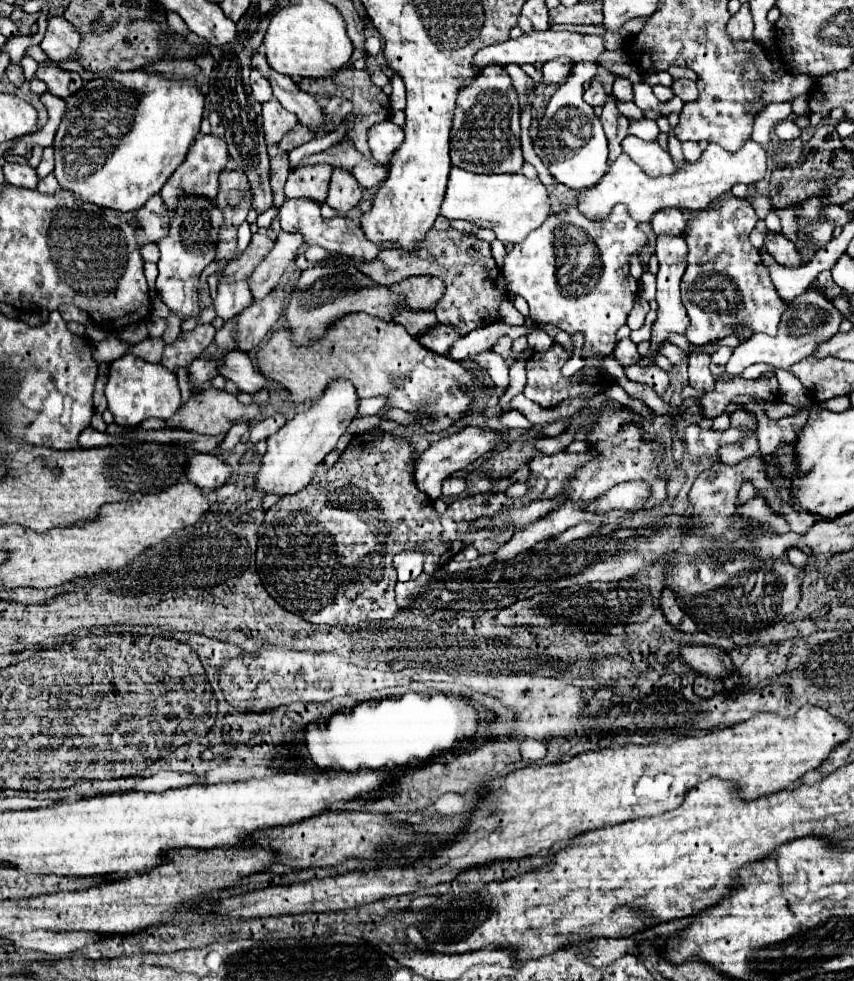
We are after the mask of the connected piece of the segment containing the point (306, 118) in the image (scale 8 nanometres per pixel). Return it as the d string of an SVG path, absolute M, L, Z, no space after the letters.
M254 51L252 55L252 69L260 69L260 73L264 75L264 79L268 79L268 83L272 85L274 97L282 103L282 107L294 115L298 115L298 121L304 125L322 125L324 123L324 115L322 115L322 107L316 103L316 99L308 93L304 93L290 77L276 73L274 69L270 69L266 65L266 57L260 51Z

